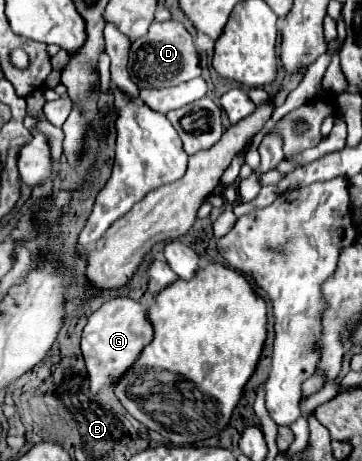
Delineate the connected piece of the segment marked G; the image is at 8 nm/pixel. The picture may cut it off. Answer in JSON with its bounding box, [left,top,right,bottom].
[81,298,153,392]

